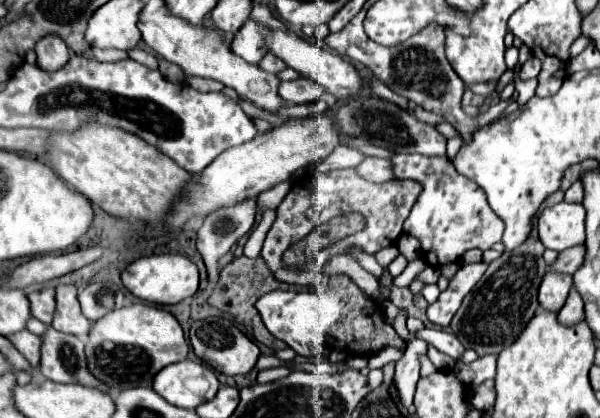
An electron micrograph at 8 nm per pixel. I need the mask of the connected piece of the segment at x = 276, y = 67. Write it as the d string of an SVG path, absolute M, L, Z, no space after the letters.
M268 52L262 60L260 60L260 68L262 70L268 70L268 72L282 72L286 68L284 62L280 62L280 58L276 58L272 52Z

